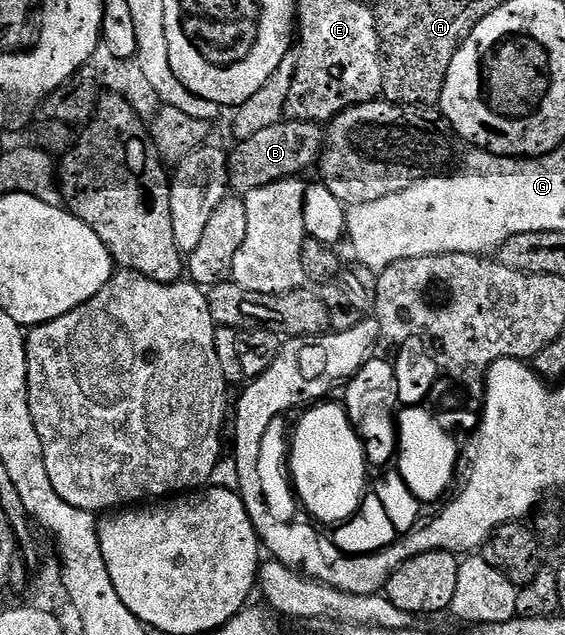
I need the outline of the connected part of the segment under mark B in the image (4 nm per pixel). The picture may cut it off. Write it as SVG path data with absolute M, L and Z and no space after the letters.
M283 120L244 141L237 141L235 145L236 151L231 151L228 164L228 181L233 191L240 190L236 192L246 195L254 188L303 175L303 170L311 166L313 169L324 152L326 130L319 122Z

